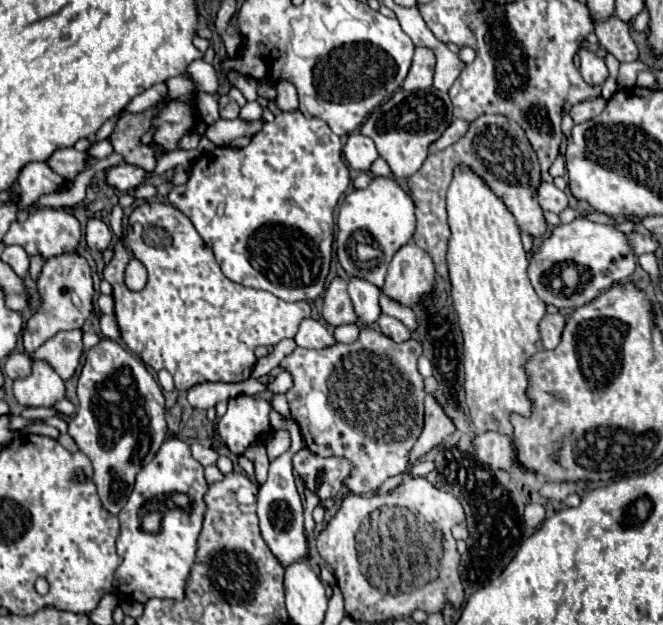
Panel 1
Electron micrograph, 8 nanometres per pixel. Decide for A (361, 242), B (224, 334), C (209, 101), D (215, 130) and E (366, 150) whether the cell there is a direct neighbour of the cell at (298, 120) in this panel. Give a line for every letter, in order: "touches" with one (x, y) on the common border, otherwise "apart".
A: touches (337, 206)
B: touches (220, 266)
C: apart
D: touches (257, 131)
E: touches (343, 156)

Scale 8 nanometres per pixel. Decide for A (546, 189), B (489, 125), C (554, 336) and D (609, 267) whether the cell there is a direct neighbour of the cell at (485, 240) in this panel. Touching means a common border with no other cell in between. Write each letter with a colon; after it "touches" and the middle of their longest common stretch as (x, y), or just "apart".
A: apart
B: touches (447, 213)
C: touches (540, 332)
D: touches (531, 283)

